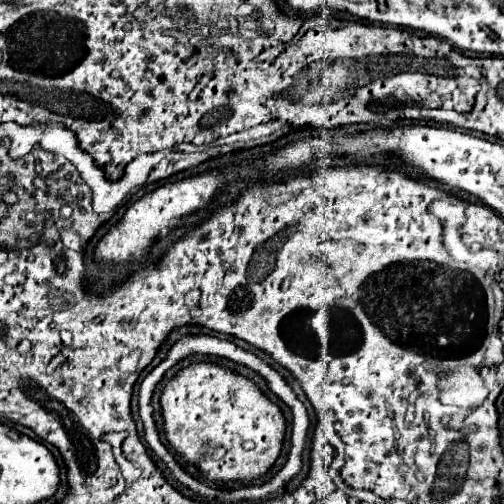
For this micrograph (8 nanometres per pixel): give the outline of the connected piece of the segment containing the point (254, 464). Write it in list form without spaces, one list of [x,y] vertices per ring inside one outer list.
[[[194,361],[168,381],[162,417],[166,439],[176,453],[194,465],[204,481],[222,485],[250,485],[264,477],[280,457],[286,437],[282,409],[252,379],[210,361]]]

